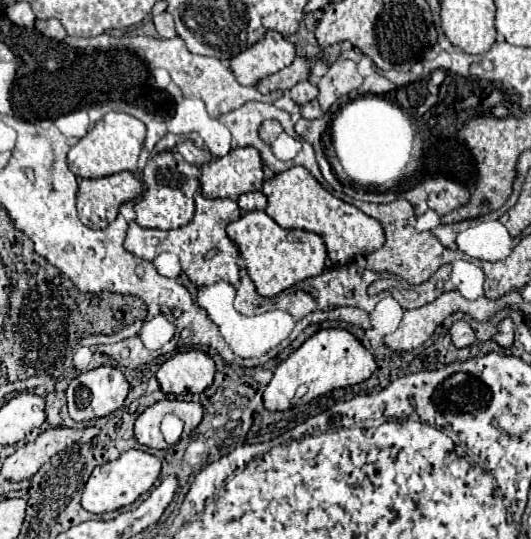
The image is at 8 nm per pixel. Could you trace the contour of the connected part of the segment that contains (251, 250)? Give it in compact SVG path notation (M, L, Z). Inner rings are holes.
M247 212L227 226L229 238L237 244L245 262L245 270L261 296L277 296L301 280L319 276L327 268L327 252L323 240L307 230L285 230L265 212Z

